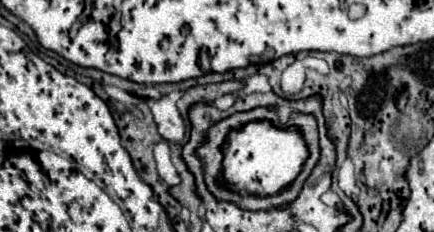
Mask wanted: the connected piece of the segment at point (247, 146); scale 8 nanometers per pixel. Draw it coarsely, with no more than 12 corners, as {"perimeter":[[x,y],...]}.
{"perimeter":[[251,122],[223,146],[221,180],[275,194],[299,174],[297,128]]}

